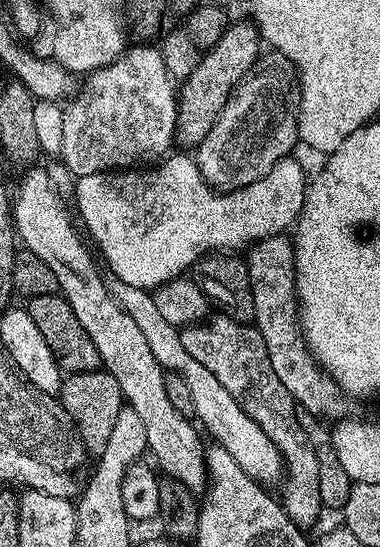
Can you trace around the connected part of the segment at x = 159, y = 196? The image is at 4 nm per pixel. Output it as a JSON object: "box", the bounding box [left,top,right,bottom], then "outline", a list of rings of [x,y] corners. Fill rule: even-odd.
{"box":[74,155,309,289],"outline":[[[174,155],[164,158],[151,169],[156,171],[120,169],[80,175],[74,180],[75,203],[87,226],[86,234],[95,238],[94,246],[97,251],[99,246],[116,280],[134,287],[154,289],[171,279],[180,278],[186,272],[183,271],[186,267],[187,270],[194,268],[208,253],[235,253],[238,247],[250,248],[259,240],[270,239],[273,235],[281,235],[294,228],[303,208],[309,182],[308,172],[303,172],[302,165],[295,157],[277,161],[277,165],[273,165],[265,177],[253,181],[253,185],[245,185],[240,191],[220,193],[201,177],[199,164],[194,158]]]}

